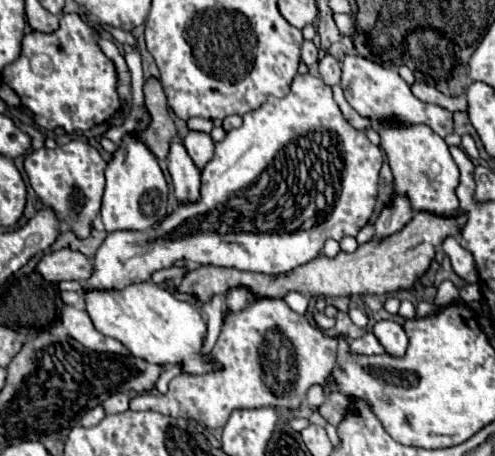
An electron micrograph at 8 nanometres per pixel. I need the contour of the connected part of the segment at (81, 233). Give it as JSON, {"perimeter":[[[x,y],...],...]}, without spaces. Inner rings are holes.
{"perimeter":[[[71,140],[63,146],[57,146],[55,150],[39,148],[25,158],[25,172],[29,176],[31,188],[43,200],[45,208],[51,208],[55,216],[75,232],[77,238],[87,238],[93,230],[93,220],[101,208],[105,166],[107,164],[97,148],[83,140]]]}

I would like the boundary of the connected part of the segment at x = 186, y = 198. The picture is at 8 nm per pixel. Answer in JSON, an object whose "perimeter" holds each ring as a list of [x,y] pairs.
{"perimeter":[[[182,142],[171,143],[166,162],[171,180],[173,180],[177,202],[179,204],[197,202],[201,198],[199,196],[201,178],[199,178],[199,170],[195,168]]]}

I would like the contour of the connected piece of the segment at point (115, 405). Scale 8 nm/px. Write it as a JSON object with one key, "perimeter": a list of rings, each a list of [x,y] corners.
{"perimeter":[[[113,394],[103,402],[103,408],[105,408],[107,414],[125,412],[129,408],[129,396],[127,394]]]}

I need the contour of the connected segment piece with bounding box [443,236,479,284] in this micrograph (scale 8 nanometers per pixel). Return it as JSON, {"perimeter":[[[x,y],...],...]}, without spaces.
{"perimeter":[[[453,236],[445,238],[445,242],[443,242],[443,250],[445,250],[447,256],[451,258],[453,270],[455,270],[467,284],[473,284],[473,282],[479,280],[479,276],[477,276],[477,268],[475,268],[475,264],[473,264],[473,256],[471,256],[471,252],[467,252],[465,248],[461,248],[459,242],[457,242],[457,238],[453,238]]]}

